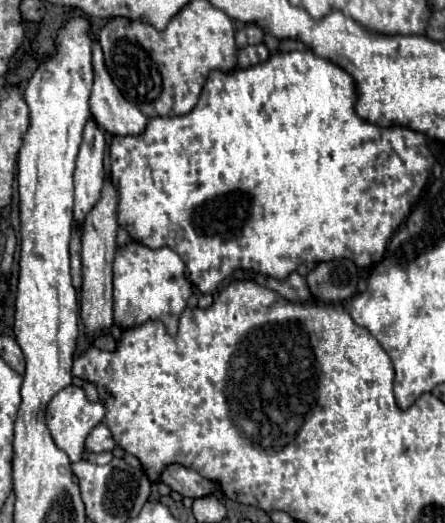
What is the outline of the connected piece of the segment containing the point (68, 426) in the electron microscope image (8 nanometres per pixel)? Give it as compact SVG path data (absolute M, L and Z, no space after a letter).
M69 385L65 389L61 389L51 401L49 401L49 407L47 407L47 429L55 441L55 445L67 453L67 457L75 463L75 461L81 461L83 455L85 455L85 437L89 435L89 431L103 421L103 415L105 415L105 407L103 403L91 403L87 401L85 397L85 391L75 387L75 385Z

